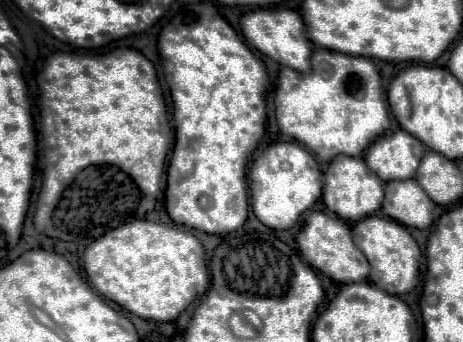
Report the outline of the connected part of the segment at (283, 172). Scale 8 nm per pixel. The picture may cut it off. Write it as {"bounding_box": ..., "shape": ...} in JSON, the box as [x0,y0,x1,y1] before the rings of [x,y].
{"bounding_box":[248,142,322,230],"shape":[[[278,142],[268,146],[254,160],[248,174],[248,186],[256,218],[268,228],[288,230],[322,196],[322,172],[312,154],[300,144]]]}

